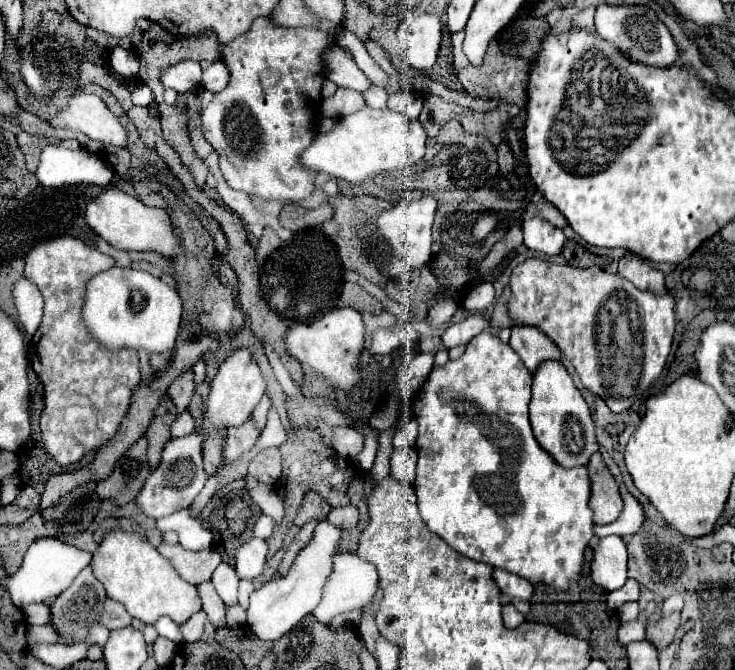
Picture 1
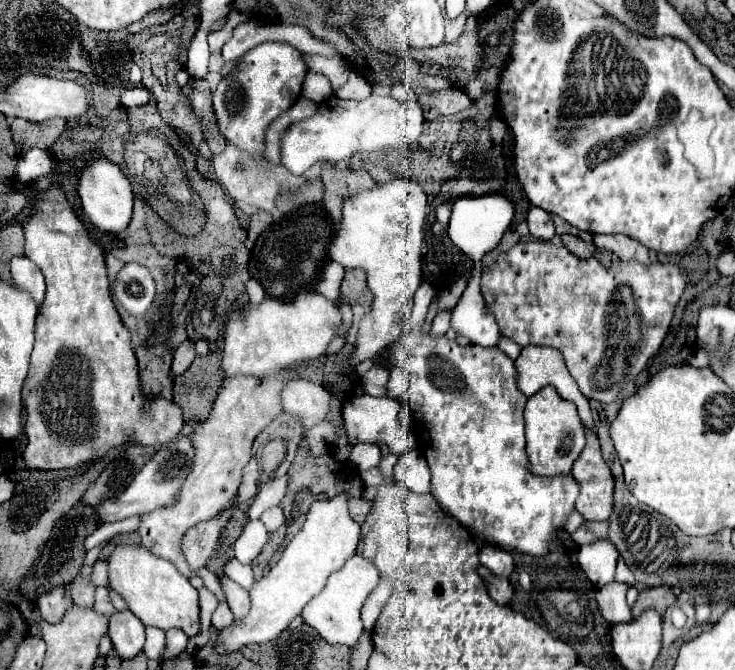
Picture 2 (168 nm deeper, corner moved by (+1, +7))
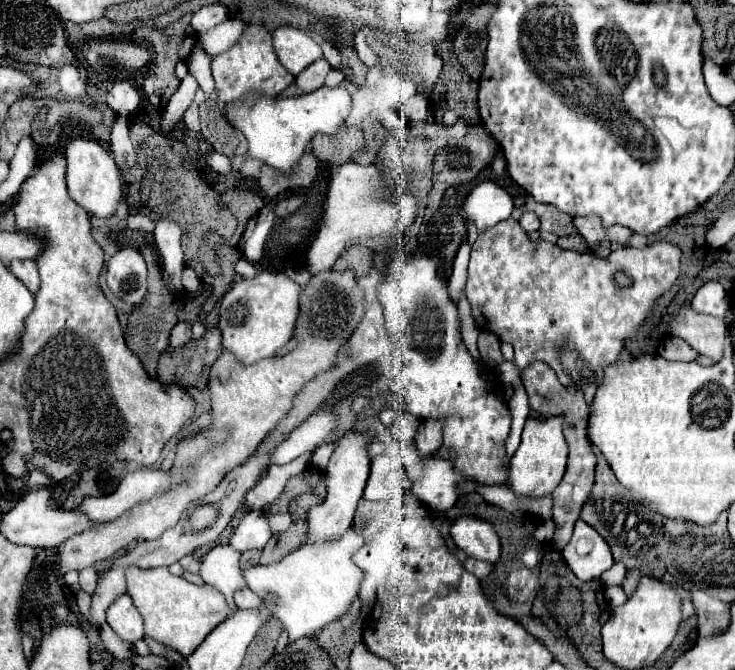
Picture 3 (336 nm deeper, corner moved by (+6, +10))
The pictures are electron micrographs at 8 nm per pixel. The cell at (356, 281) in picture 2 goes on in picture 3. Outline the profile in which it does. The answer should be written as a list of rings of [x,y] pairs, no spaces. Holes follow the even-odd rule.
[[[354,245],[352,249],[348,249],[348,253],[344,253],[344,257],[338,259],[334,269],[344,271],[348,267],[354,267],[356,277],[366,275],[372,269],[372,249],[362,247],[362,245]]]

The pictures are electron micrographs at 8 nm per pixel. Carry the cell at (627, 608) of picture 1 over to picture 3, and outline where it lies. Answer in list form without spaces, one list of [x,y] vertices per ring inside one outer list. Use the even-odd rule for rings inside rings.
[[[614,585],[614,587],[608,587],[608,589],[606,589],[606,599],[608,599],[610,605],[622,605],[628,597],[626,597],[626,593],[622,591],[620,585]]]

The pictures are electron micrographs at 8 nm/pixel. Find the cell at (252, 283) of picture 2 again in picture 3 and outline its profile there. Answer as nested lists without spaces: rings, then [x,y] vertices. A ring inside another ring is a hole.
[[[240,257],[238,261],[236,261],[236,273],[245,279],[251,279],[254,275],[258,275],[258,267],[254,265],[254,263],[250,263],[250,261],[246,261],[244,257]]]

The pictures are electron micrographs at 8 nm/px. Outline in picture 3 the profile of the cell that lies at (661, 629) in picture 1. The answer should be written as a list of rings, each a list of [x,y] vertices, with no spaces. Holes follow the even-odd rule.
[[[634,567],[634,569],[630,569],[630,571],[628,571],[626,581],[622,583],[622,587],[624,587],[626,595],[632,595],[632,593],[636,591],[638,581],[640,581],[640,577],[642,577],[642,575],[644,575],[644,569],[638,569],[638,567]]]

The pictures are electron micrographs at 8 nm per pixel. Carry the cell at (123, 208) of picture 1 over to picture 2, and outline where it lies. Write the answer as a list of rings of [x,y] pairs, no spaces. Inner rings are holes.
[[[103,158],[91,162],[79,180],[79,198],[81,198],[81,206],[87,214],[87,218],[101,230],[101,232],[111,232],[111,234],[119,234],[123,232],[133,216],[133,192],[131,192],[131,184],[125,178],[125,174],[119,170],[117,164],[107,162]]]

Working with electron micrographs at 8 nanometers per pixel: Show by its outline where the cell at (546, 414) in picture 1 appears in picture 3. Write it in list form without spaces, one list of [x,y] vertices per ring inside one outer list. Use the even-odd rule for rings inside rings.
[[[530,415],[526,419],[522,443],[514,453],[514,457],[510,459],[510,489],[516,493],[516,497],[534,497],[534,499],[546,497],[562,481],[568,457],[568,447],[562,435],[562,423],[564,423],[562,417],[546,419],[542,415]]]

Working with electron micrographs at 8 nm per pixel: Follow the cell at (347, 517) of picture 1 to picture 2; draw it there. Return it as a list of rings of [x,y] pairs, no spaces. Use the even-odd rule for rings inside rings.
[[[351,498],[349,500],[349,514],[353,516],[353,520],[357,520],[359,524],[363,524],[367,512],[371,510],[371,504],[365,502],[363,498]]]

